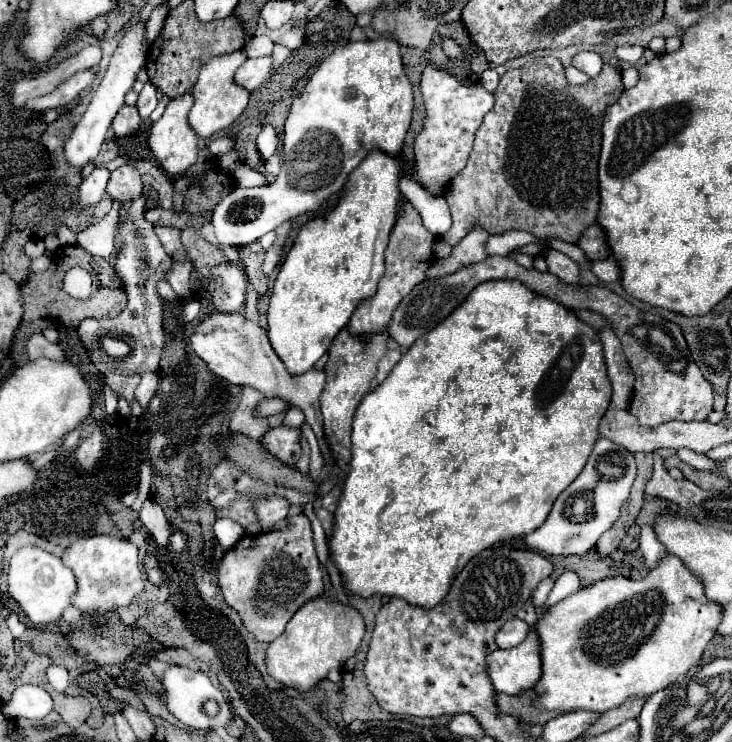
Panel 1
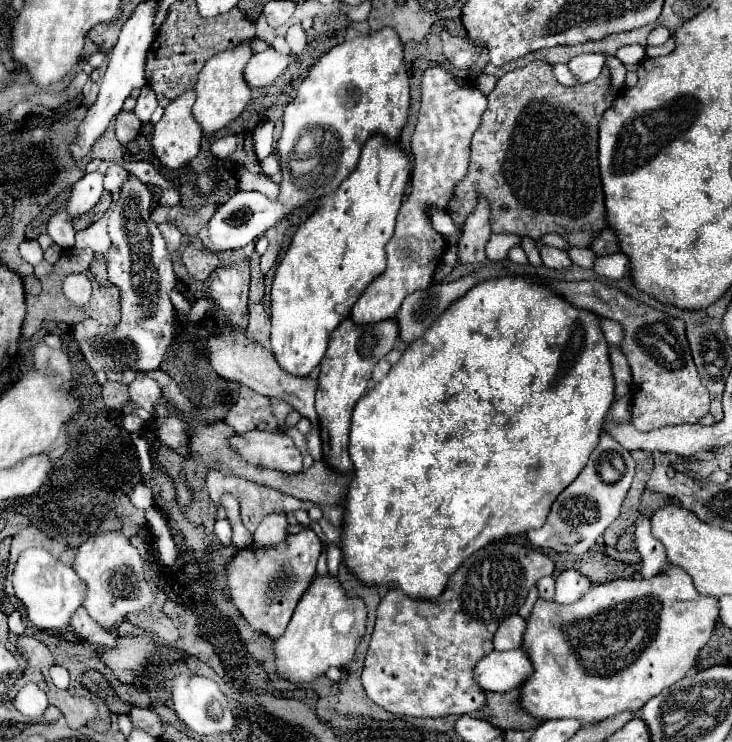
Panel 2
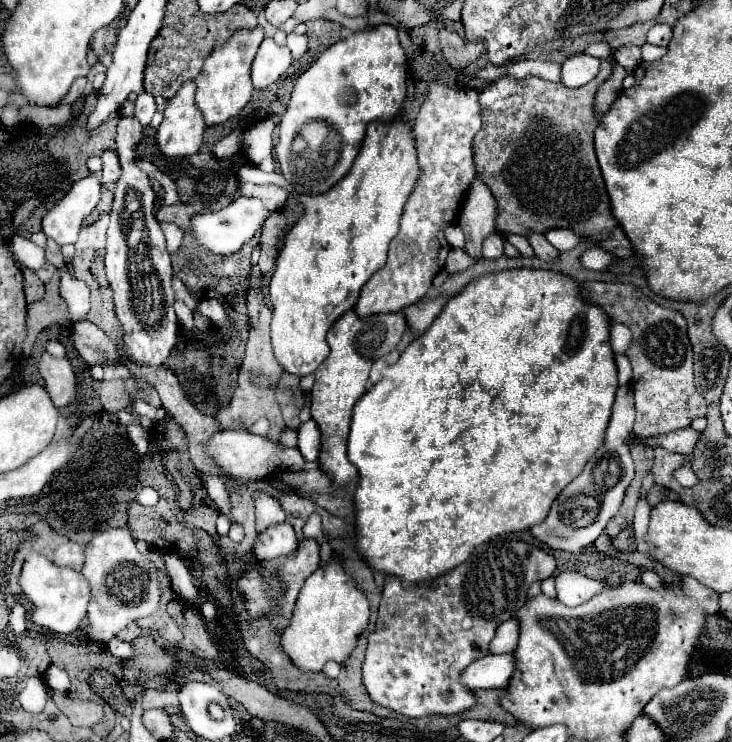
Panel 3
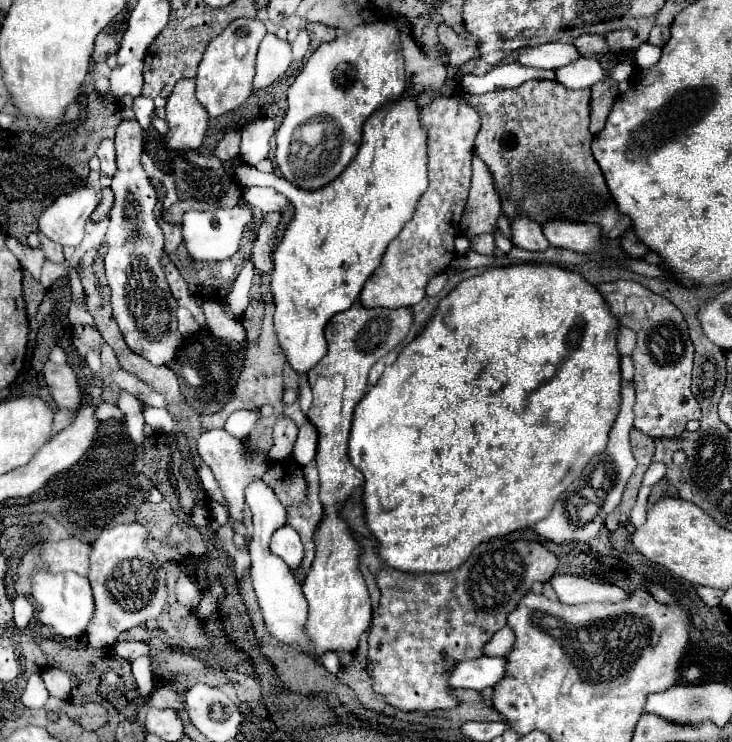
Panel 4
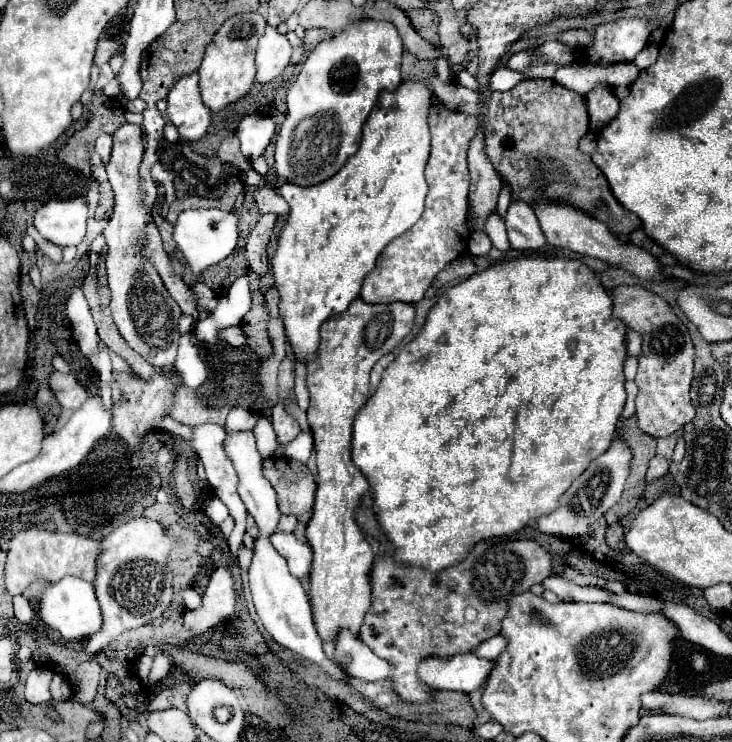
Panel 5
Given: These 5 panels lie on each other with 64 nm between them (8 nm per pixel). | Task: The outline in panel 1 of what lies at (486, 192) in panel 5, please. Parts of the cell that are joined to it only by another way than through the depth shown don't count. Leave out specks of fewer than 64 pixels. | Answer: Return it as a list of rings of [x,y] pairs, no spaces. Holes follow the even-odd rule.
[[[474,226],[454,248],[452,254],[444,260],[434,260],[432,268],[428,268],[428,278],[442,278],[448,276],[452,272],[456,272],[458,268],[464,268],[468,264],[478,264],[484,262],[488,258],[486,254],[486,240],[488,240],[488,230]]]

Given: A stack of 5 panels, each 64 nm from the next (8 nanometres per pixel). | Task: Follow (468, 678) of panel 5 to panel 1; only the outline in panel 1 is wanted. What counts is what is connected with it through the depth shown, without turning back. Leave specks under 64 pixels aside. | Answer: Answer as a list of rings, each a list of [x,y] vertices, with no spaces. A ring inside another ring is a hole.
[[[530,632],[522,644],[512,650],[494,650],[486,656],[486,674],[496,692],[504,694],[518,694],[522,690],[530,690],[536,680],[540,678],[540,654],[538,654],[538,640],[536,634]]]

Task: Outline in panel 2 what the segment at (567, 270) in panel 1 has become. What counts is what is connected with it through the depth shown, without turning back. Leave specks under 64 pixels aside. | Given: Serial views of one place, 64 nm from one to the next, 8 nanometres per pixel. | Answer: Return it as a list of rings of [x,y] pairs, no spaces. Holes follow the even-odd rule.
[[[540,246],[540,258],[542,258],[542,264],[548,266],[548,268],[556,268],[556,270],[562,270],[562,268],[568,268],[572,262],[568,258],[568,254],[564,250],[558,250],[558,248],[550,248],[550,246]]]

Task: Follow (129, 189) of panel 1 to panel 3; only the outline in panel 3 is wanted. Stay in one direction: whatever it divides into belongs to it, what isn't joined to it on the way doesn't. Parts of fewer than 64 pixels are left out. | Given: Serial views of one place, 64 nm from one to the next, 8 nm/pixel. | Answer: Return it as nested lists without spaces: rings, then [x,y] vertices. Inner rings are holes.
[[[104,150],[100,154],[102,160],[102,182],[104,184],[112,184],[120,178],[120,164],[118,164],[118,156],[112,150]]]

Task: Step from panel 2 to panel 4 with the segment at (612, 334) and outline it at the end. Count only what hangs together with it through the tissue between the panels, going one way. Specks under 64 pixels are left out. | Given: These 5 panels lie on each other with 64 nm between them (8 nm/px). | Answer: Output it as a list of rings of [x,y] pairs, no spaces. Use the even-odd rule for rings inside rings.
[[[622,326],[620,332],[618,332],[618,350],[620,350],[620,354],[630,356],[634,352],[634,348],[636,348],[636,334]]]

